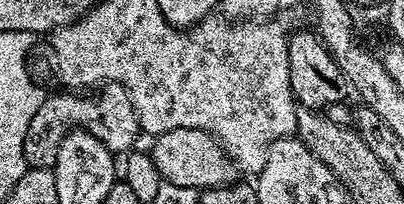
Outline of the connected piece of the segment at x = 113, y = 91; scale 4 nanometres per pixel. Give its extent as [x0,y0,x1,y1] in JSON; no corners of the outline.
[22,82,140,169]

